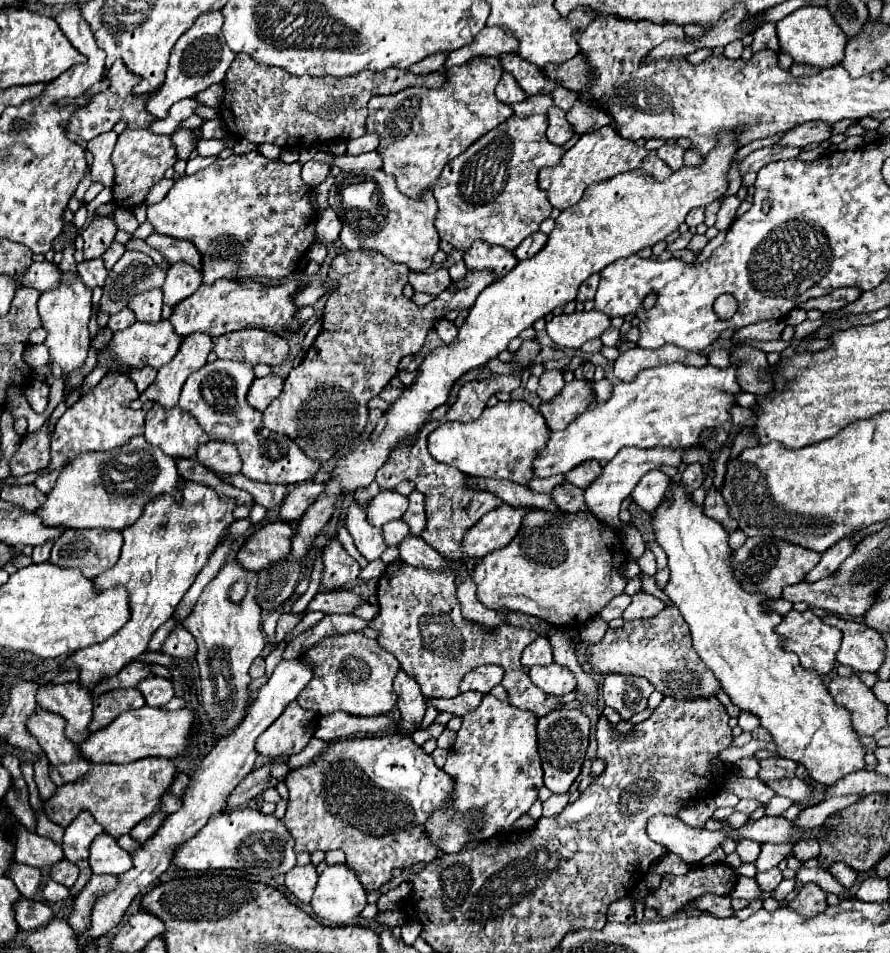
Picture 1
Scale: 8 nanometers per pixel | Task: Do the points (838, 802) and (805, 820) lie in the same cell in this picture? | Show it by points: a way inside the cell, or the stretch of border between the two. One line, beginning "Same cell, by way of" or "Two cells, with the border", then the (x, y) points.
Same cell, by way of (820, 812)

